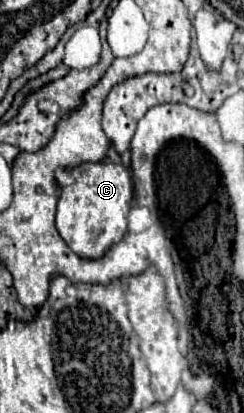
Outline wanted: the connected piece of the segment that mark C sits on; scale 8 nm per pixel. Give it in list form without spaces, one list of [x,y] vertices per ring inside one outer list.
[[[109,160],[81,164],[71,170],[73,184],[61,190],[57,204],[57,230],[65,244],[85,260],[99,260],[127,232],[127,216],[133,200],[133,182],[125,166]]]

